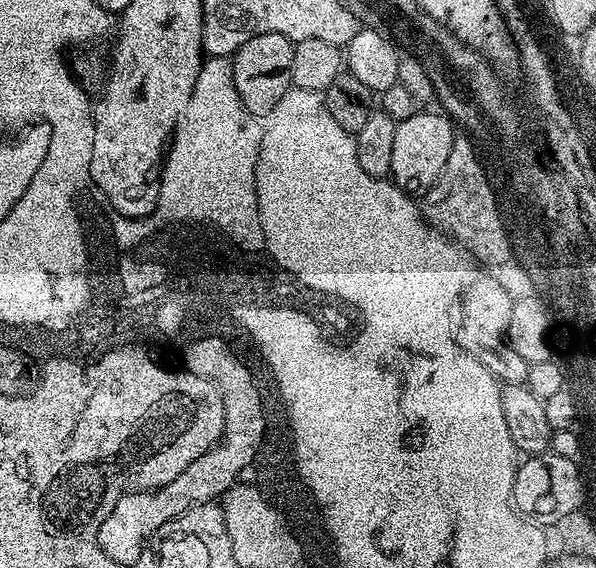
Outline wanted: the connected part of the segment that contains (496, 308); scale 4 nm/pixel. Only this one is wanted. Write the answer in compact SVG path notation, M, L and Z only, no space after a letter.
M483 279L479 289L472 292L467 302L468 317L458 323L455 330L456 340L475 364L486 367L492 376L504 385L522 385L527 382L529 363L514 351L512 345L500 341L500 330L505 330L505 324L510 323L509 314L512 301L496 279Z

